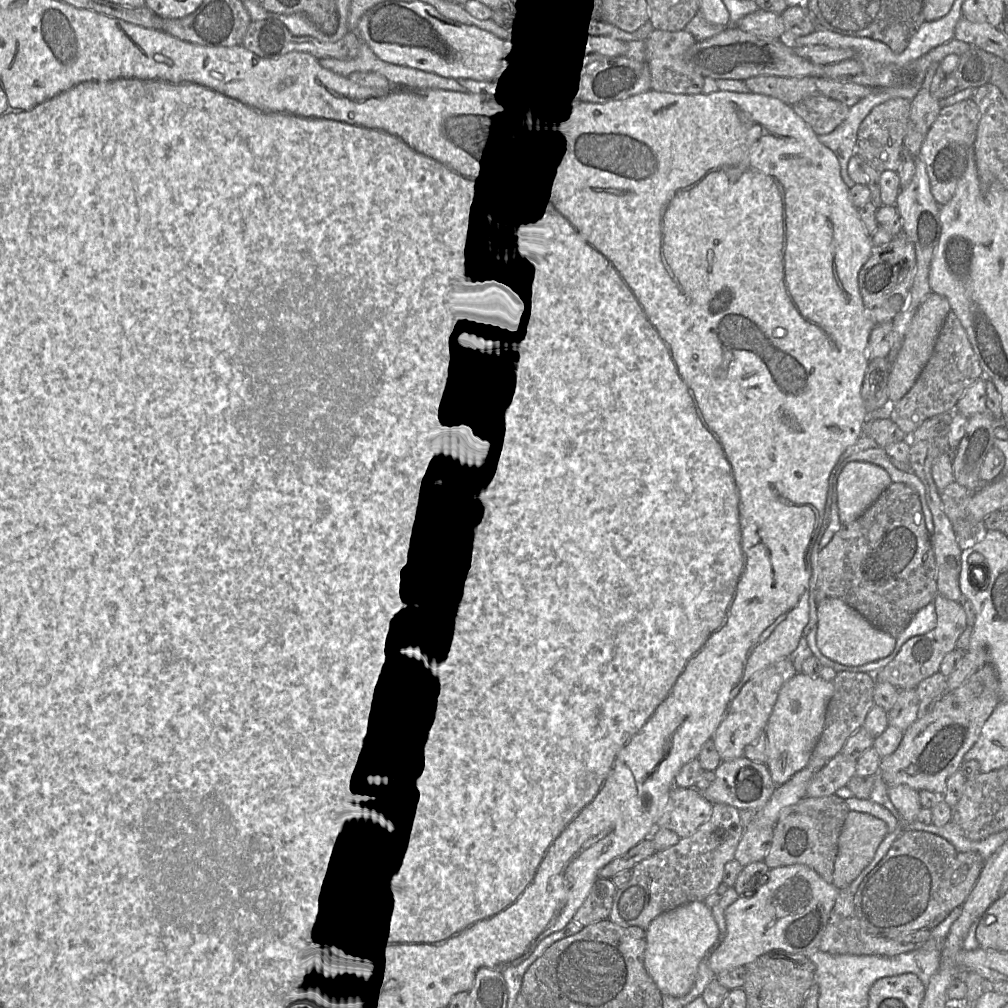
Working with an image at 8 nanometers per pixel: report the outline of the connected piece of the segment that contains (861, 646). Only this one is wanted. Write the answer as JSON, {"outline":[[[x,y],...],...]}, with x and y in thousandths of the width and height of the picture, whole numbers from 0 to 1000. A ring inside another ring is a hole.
{"outline":[[[819,593],[811,604],[811,640],[815,649],[833,659],[852,661],[882,651],[889,634],[865,620],[850,605],[832,593]]]}

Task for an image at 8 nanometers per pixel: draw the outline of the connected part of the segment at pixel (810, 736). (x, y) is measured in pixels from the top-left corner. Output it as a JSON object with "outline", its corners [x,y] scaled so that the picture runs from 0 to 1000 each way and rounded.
{"outline":[[[791,667],[775,682],[759,723],[761,762],[770,779],[781,776],[790,766],[801,760],[816,725],[819,703],[826,687],[825,676],[797,667]]]}

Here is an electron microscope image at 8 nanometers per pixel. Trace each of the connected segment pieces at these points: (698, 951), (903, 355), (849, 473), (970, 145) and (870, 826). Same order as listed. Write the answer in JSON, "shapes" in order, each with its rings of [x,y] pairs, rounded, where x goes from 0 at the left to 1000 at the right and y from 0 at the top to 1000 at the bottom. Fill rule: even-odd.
{"shapes":[[[[688,894],[652,909],[641,923],[640,960],[657,987],[677,989],[688,980],[693,956],[712,932],[713,922],[706,902],[696,894]]],[[[924,290],[912,304],[898,332],[892,350],[888,357],[883,359],[881,376],[882,400],[892,398],[908,381],[925,352],[933,326],[942,309],[943,305],[940,298],[937,294],[927,290]]],[[[835,456],[829,463],[829,490],[834,520],[850,515],[885,479],[878,465],[855,456]]],[[[965,98],[935,106],[915,142],[910,156],[919,164],[924,191],[933,204],[943,198],[961,159],[967,158],[970,122],[971,108]]],[[[843,804],[831,831],[831,845],[827,855],[825,877],[830,882],[841,881],[854,864],[864,855],[881,826],[880,817],[864,808]]]]}

